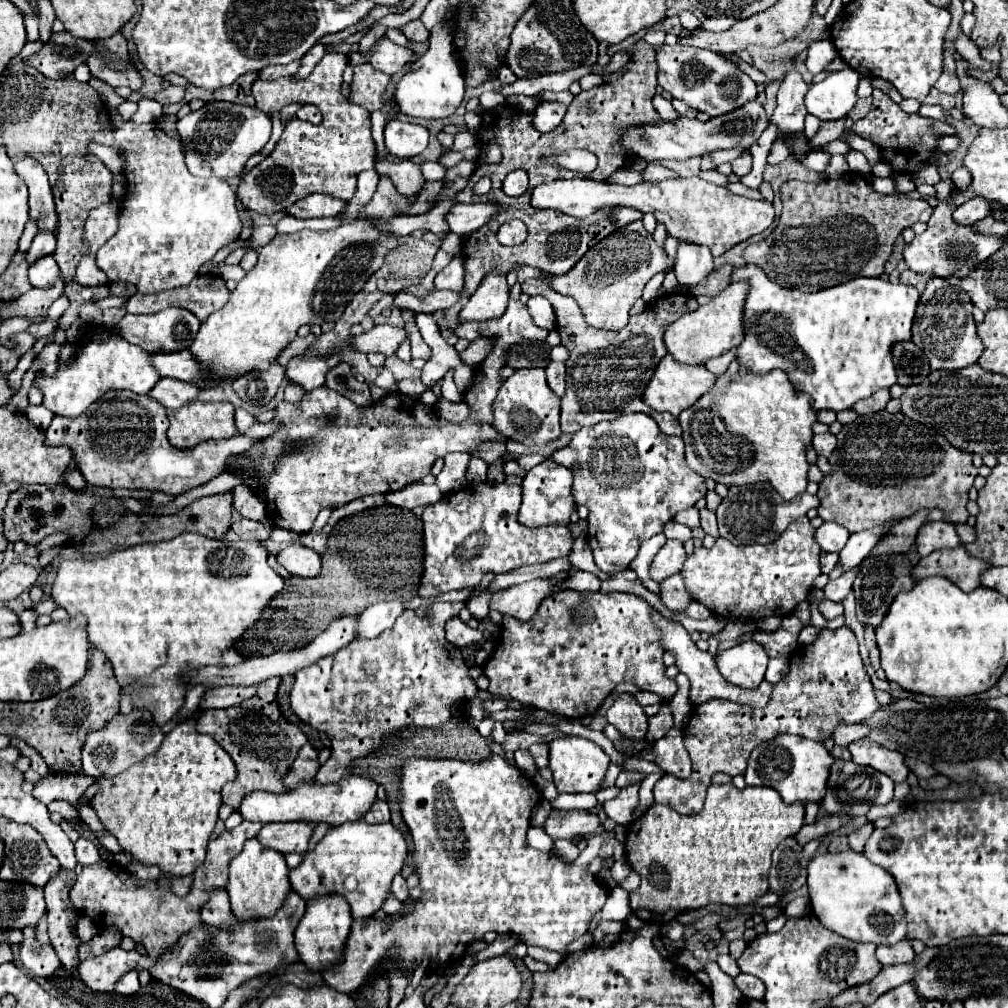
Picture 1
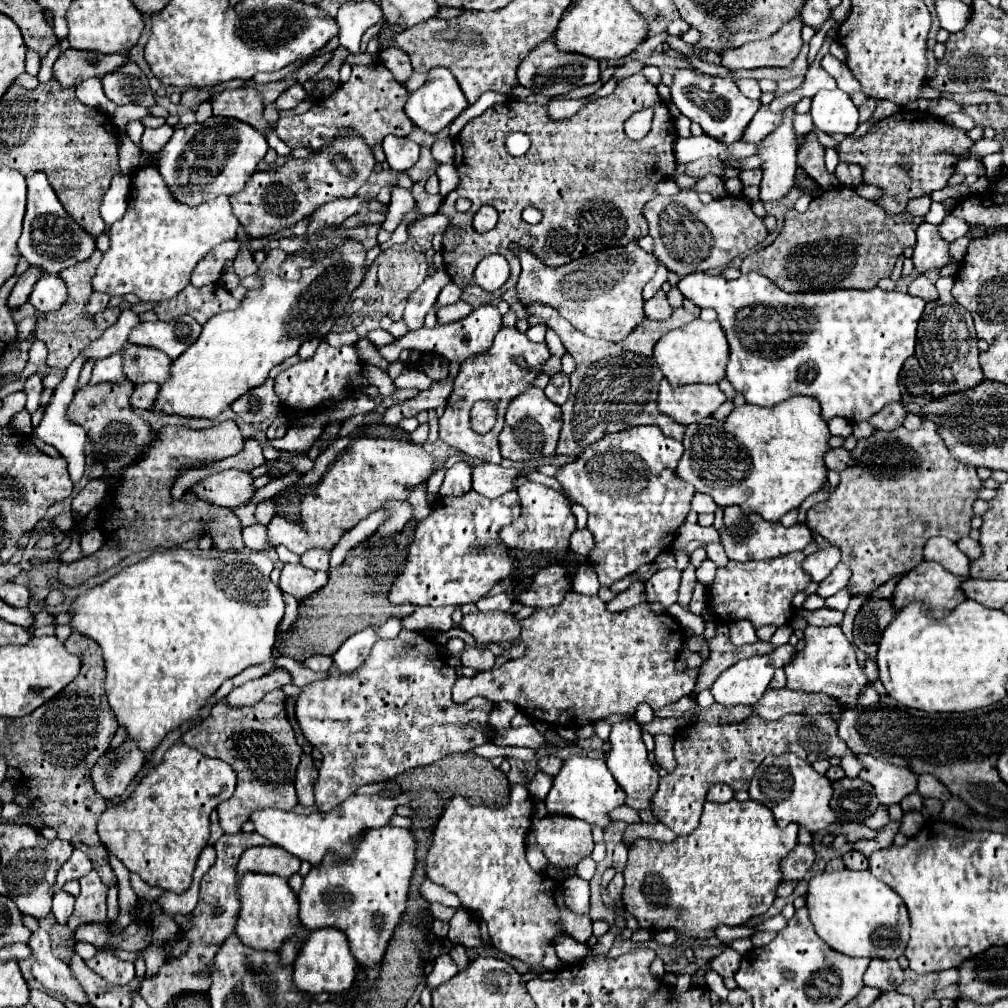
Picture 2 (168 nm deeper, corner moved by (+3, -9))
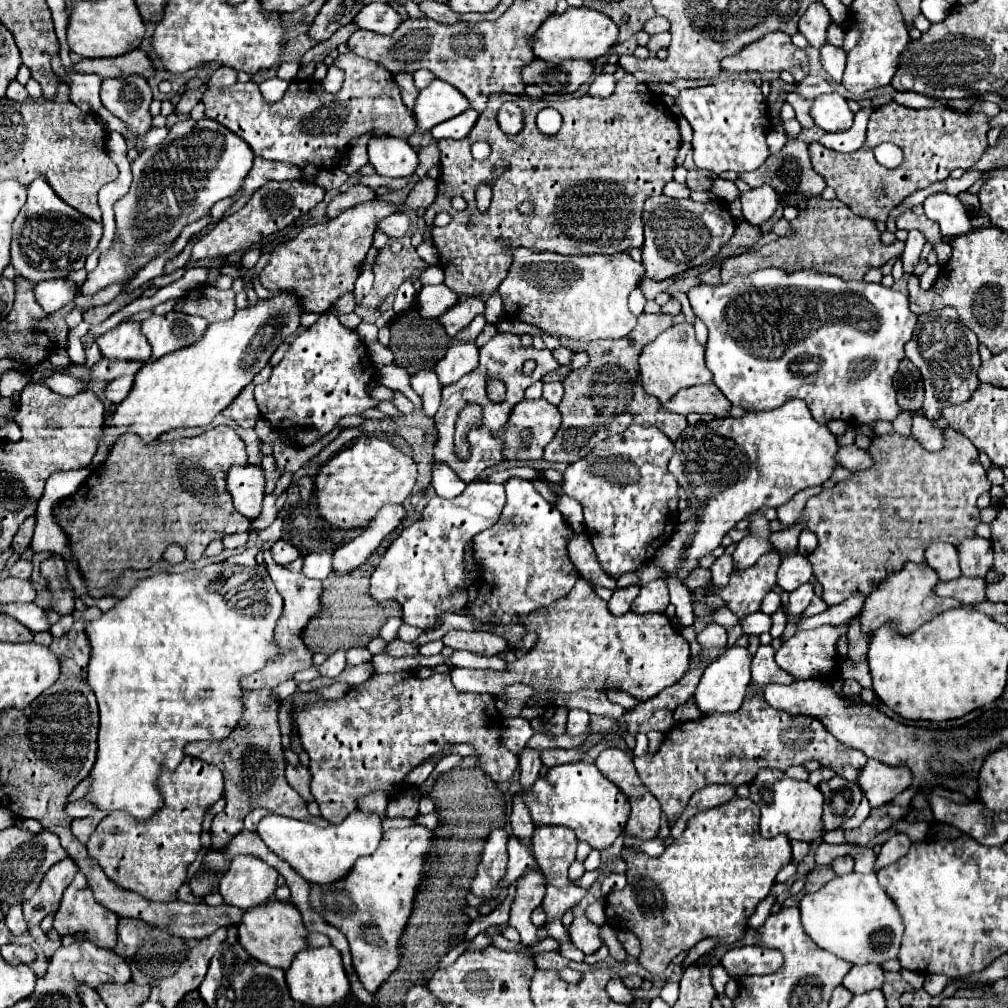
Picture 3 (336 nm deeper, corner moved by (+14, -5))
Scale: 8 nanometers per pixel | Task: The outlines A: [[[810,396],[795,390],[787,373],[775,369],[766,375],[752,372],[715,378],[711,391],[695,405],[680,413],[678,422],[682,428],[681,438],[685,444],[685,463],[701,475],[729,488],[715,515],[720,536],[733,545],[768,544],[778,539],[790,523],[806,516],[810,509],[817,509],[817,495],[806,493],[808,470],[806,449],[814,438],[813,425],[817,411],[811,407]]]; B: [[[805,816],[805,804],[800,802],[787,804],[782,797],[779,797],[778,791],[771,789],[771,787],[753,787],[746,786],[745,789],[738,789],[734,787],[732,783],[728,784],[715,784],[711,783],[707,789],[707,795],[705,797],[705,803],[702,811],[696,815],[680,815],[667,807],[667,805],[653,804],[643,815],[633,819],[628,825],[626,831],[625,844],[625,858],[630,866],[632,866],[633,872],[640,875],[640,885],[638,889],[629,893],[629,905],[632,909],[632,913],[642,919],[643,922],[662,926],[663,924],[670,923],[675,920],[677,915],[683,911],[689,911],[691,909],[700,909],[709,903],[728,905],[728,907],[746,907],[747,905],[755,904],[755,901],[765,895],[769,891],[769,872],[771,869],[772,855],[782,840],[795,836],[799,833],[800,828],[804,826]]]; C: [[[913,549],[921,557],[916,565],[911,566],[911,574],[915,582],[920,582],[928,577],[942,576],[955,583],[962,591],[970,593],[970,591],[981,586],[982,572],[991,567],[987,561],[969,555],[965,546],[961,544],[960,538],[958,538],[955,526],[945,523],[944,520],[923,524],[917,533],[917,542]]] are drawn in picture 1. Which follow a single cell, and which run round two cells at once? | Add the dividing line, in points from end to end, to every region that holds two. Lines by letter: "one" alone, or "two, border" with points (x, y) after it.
A: two, border (728, 487), (766, 481), (787, 501), (797, 494), (805, 492)
B: one
C: two, border (961, 544), (953, 548), (938, 548), (921, 557)

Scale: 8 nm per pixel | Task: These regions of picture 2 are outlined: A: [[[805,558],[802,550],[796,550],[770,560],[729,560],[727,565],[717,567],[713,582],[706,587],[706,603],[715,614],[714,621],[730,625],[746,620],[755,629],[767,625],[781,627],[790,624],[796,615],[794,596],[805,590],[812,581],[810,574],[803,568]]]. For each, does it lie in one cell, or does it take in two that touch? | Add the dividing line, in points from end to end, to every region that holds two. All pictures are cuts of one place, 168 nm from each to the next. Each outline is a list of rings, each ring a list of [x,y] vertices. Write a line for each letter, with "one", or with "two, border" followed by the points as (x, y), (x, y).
A: one

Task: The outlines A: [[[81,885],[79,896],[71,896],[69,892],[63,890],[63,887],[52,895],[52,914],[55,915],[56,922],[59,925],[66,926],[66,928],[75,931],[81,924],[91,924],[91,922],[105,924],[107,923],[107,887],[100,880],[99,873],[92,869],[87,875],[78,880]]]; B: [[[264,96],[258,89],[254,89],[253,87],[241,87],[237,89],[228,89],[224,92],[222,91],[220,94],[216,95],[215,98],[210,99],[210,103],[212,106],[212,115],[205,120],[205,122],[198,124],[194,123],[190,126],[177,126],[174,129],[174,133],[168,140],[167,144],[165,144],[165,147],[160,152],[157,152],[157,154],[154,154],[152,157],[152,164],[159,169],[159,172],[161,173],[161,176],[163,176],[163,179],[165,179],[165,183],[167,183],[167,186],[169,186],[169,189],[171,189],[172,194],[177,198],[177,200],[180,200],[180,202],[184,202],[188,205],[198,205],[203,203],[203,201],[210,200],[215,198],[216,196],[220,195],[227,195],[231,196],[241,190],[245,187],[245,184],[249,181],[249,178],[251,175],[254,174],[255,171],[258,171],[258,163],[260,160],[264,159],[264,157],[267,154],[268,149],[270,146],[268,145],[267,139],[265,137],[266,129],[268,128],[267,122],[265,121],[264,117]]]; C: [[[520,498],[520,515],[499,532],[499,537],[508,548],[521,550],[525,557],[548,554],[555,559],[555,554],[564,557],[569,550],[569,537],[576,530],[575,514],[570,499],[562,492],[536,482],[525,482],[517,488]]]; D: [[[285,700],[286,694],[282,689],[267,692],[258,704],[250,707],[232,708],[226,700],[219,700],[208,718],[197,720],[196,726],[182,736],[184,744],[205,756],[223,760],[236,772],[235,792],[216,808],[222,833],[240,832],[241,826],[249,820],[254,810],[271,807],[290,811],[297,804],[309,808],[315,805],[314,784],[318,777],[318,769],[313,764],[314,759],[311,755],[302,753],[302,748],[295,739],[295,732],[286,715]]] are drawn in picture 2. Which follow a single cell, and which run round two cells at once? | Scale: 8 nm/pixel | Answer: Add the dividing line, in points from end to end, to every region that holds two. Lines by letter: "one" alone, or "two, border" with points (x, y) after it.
A: two, border (76, 897), (71, 912), (66, 926)
B: two, border (212, 115), (234, 117), (246, 121), (263, 134)
C: one
D: two, border (302, 753), (293, 780), (298, 803)

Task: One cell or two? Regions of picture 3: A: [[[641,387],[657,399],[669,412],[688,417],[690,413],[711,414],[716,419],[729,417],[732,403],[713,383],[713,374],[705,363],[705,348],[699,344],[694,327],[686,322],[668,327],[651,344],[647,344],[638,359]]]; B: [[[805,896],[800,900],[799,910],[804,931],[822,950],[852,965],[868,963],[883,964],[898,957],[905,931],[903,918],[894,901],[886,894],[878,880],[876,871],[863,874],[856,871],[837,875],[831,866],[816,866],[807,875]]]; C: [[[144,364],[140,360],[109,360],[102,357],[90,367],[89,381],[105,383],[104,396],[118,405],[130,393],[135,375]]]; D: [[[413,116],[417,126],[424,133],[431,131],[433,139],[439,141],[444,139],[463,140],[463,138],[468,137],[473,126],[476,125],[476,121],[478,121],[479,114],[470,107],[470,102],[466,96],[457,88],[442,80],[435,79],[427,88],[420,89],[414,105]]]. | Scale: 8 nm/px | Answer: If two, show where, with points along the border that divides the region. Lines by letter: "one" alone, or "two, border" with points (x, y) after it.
A: two, border (712, 383), (700, 383), (683, 388), (663, 405)
B: two, border (837, 875), (815, 891), (806, 893)
C: two, border (134, 376), (125, 374), (105, 383)
D: two, border (470, 107), (458, 115), (438, 123), (430, 130)

